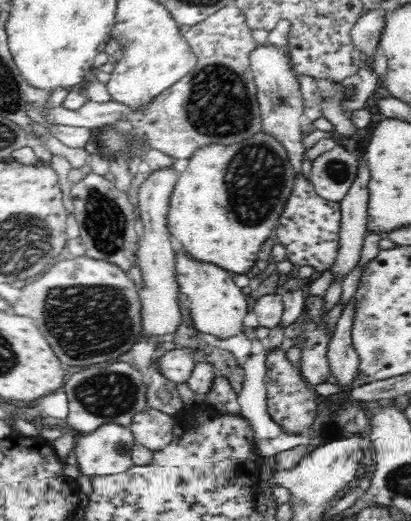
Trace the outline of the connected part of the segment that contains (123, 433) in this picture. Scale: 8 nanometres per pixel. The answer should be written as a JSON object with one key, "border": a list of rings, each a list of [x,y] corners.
{"border":[[[103,423],[97,430],[75,439],[72,459],[80,470],[80,474],[89,477],[114,475],[125,472],[134,465],[131,458],[131,447],[135,444],[130,427],[115,423]]]}

